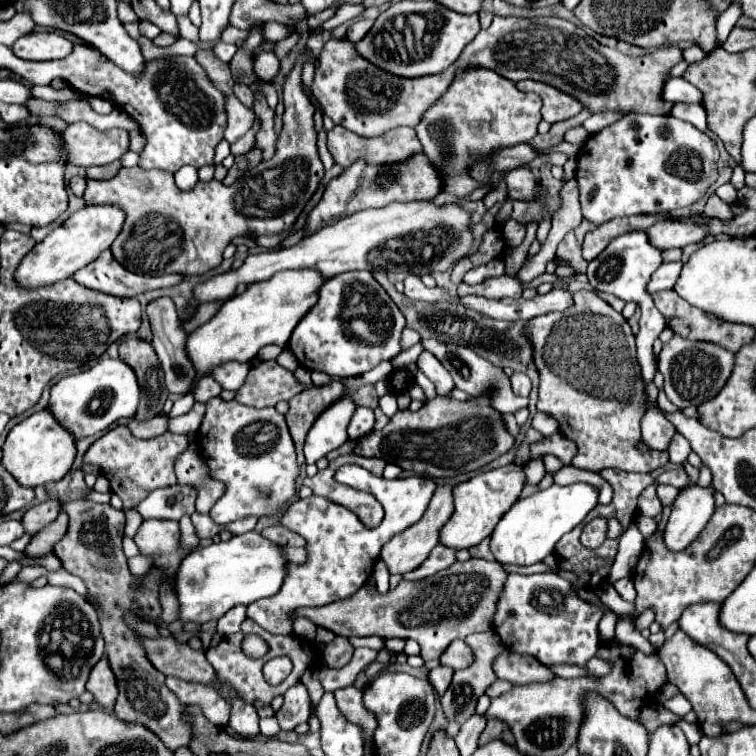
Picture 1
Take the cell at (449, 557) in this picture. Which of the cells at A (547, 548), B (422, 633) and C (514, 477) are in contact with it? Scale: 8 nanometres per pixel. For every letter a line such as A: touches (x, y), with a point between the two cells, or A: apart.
A: apart
B: touches (431, 575)
C: touches (448, 545)

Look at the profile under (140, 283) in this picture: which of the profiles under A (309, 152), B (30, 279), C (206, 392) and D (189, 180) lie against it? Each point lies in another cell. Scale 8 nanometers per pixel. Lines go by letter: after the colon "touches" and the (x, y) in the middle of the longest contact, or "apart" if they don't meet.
A: touches (142, 274)
B: touches (90, 262)
C: apart
D: apart

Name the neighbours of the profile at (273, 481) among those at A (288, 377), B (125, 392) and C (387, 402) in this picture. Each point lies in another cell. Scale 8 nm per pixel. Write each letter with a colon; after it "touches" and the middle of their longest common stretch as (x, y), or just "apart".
A: touches (252, 406)
B: apart
C: apart

